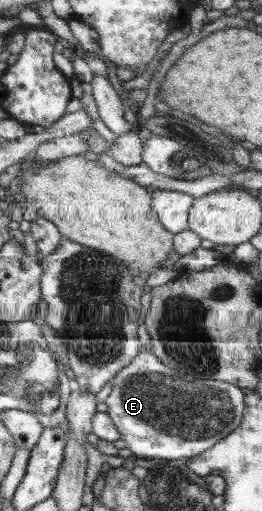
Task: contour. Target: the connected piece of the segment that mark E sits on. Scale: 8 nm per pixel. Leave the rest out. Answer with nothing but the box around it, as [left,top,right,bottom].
[104,344,245,459]

